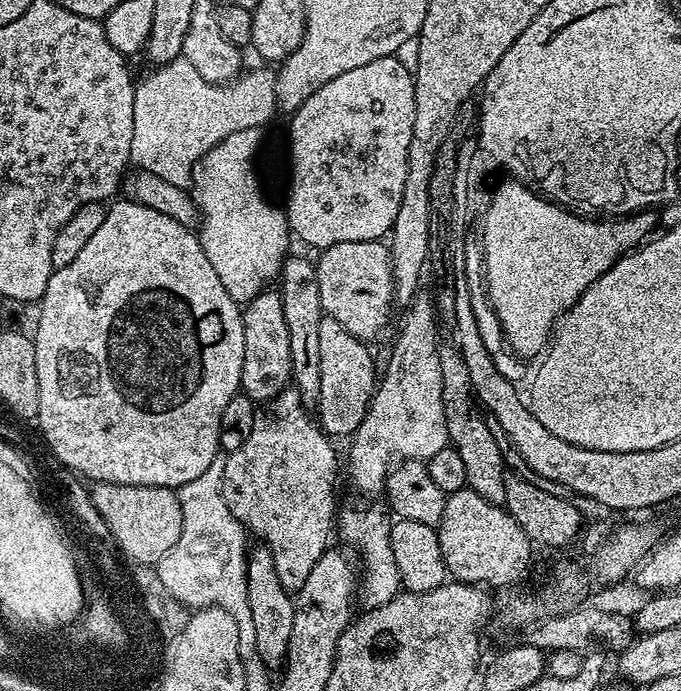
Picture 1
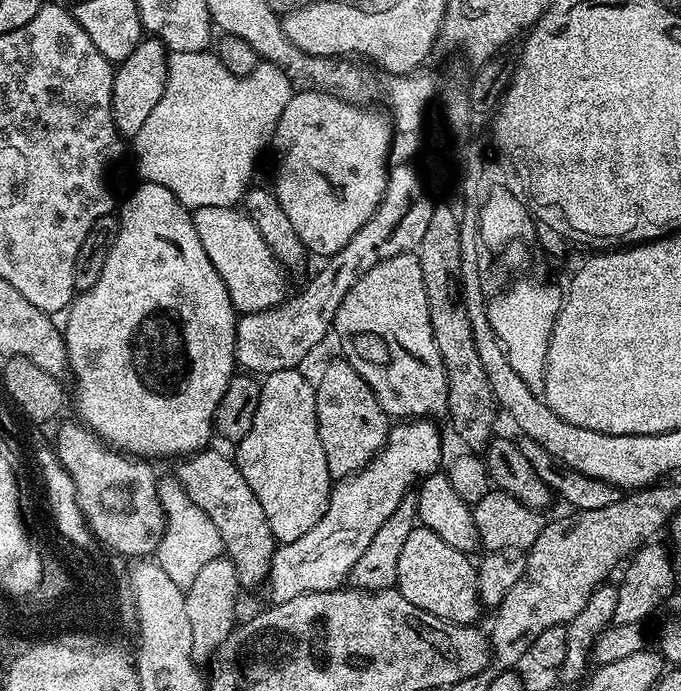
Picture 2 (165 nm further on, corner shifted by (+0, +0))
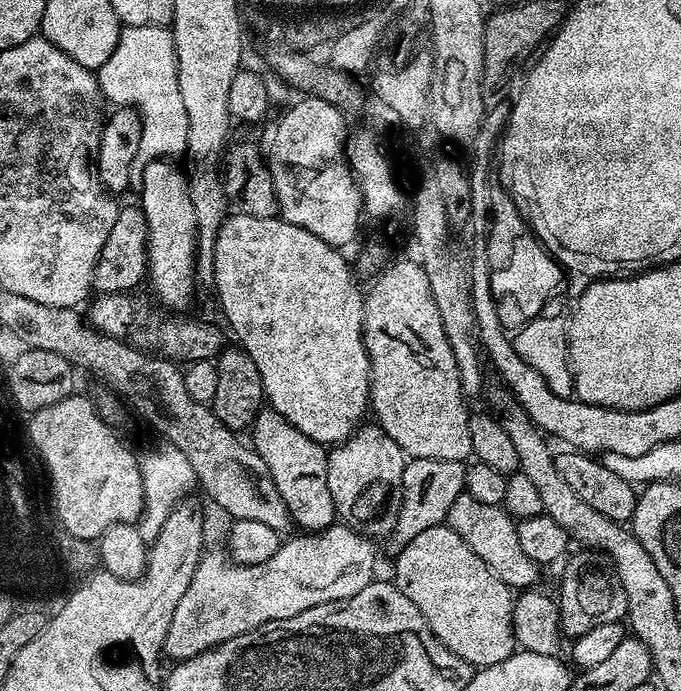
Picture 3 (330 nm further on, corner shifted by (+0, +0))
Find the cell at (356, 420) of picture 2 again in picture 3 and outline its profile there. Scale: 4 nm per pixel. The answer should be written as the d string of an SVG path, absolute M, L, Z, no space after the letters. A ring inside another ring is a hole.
M368 423L357 428L348 439L335 445L328 452L326 482L330 486L330 498L336 507L336 515L343 523L362 536L387 538L394 530L394 522L398 522L398 510L402 502L402 474L406 457L398 446L398 442L394 442L390 434L382 431L379 424Z

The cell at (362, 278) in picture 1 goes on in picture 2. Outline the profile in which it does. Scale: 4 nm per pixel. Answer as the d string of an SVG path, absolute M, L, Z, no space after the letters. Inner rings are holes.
M407 252L406 254L398 254L394 258L386 258L386 262L378 262L378 266L374 266L369 272L362 274L362 278L358 278L358 282L354 282L354 286L346 294L346 298L342 298L342 306L338 306L334 332L335 335L340 335L340 348L344 351L341 352L343 359L348 360L350 366L354 366L354 370L358 370L358 374L362 374L362 378L368 383L370 390L374 390L374 398L378 398L378 402L387 416L403 422L413 418L443 417L447 413L448 383L446 382L446 370L442 362L442 354L438 354L438 342L434 342L434 334L430 326L430 306L426 306L426 282L422 282L422 266L420 265L420 257L416 252Z

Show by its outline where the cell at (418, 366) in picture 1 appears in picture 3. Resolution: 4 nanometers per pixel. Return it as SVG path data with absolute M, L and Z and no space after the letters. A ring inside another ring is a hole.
M343 522L333 523L332 527L315 534L296 535L288 538L293 540L285 539L278 551L261 564L234 564L230 562L227 551L205 551L200 558L198 570L194 570L194 578L186 594L182 594L174 610L174 618L170 618L170 630L166 630L163 655L169 656L169 661L172 662L189 660L261 628L264 624L294 618L294 614L302 614L302 610L310 610L314 606L348 600L358 594L358 590L372 583L372 571L376 568L376 548L369 537L360 535Z

